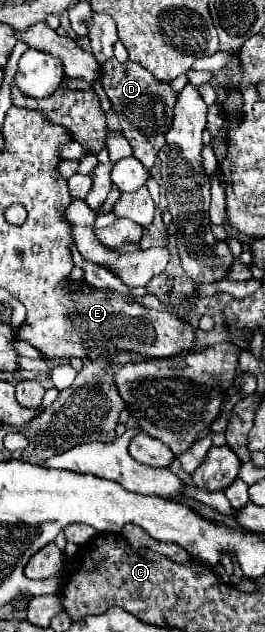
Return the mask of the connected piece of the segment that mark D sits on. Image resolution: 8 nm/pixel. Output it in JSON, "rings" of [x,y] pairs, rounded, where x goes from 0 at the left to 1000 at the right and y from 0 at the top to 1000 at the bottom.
{"rings":[[[430,90],[385,103],[385,138],[453,182],[453,198],[468,201],[468,217],[506,236],[506,248],[566,271],[596,239],[619,229],[619,210],[649,195],[649,169],[664,163],[664,144],[634,131],[574,125],[566,112],[543,112],[506,97],[445,100]]]}

